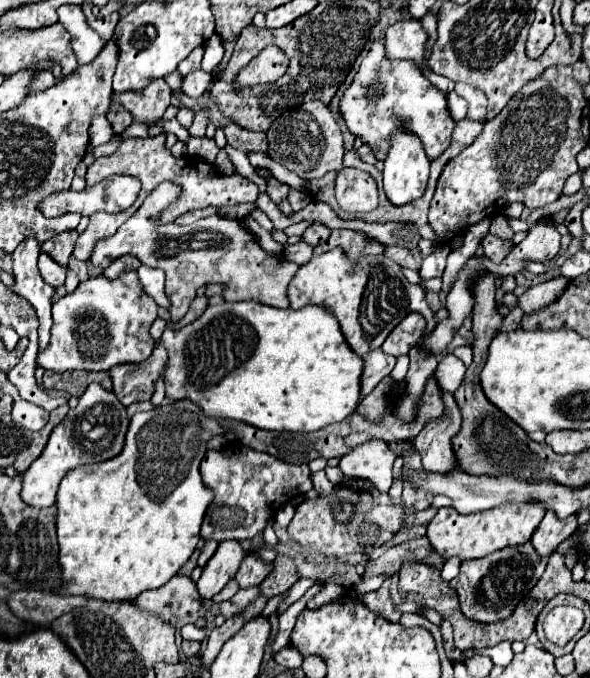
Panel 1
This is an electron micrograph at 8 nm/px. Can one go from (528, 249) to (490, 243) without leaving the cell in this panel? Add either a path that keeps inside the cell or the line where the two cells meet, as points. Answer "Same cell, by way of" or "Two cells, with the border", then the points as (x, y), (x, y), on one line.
Two cells, with the border (482, 239), (484, 255), (495, 264), (500, 264), (515, 246)

